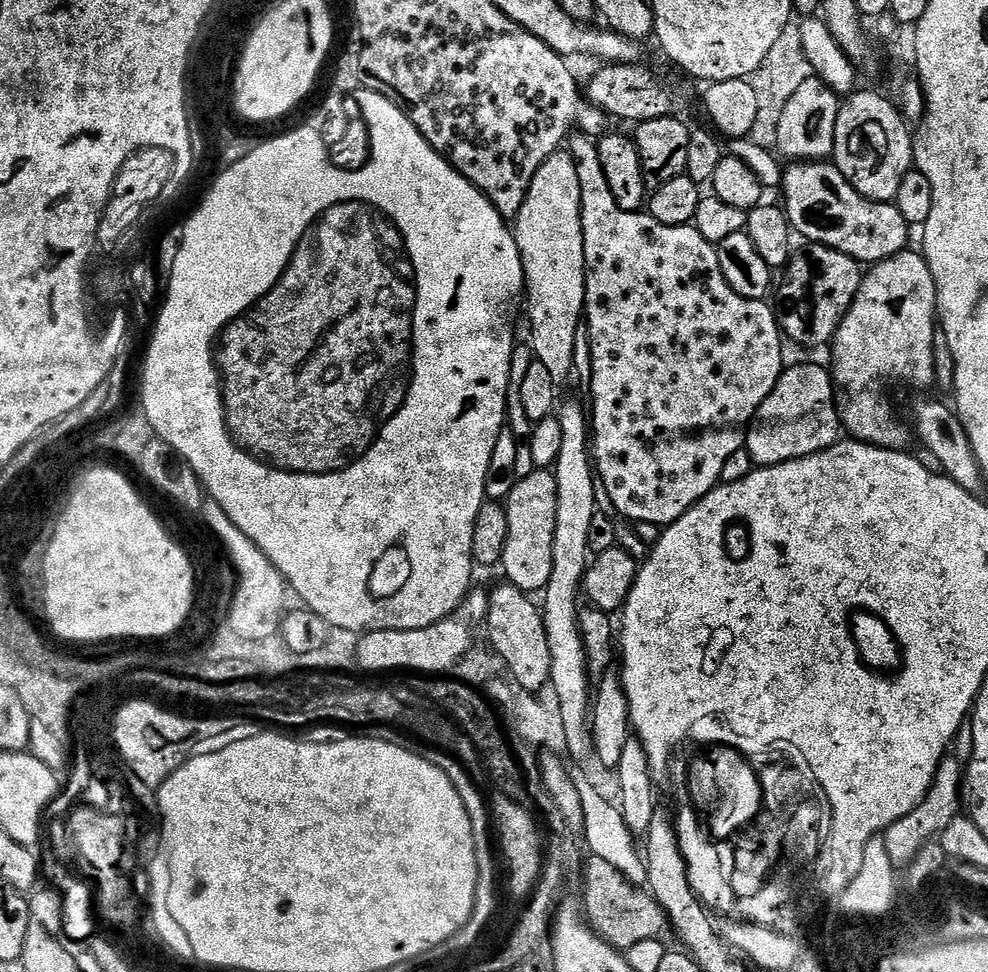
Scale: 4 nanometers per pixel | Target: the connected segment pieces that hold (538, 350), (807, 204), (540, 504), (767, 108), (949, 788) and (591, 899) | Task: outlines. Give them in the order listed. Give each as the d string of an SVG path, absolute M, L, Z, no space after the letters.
M566 150L555 152L532 176L530 190L522 202L522 210L514 217L514 235L518 242L518 250L522 254L524 267L524 286L526 289L526 316L532 323L532 356L546 370L550 370L550 378L557 382L572 372L572 363L576 360L576 339L582 336L582 317L584 311L584 243L582 242L582 214L580 203L582 190L578 186L578 170L572 155Z
M792 162L782 172L782 207L788 214L793 229L805 236L805 241L824 244L828 248L838 250L850 258L860 261L861 265L871 266L891 256L905 251L909 247L908 232L910 226L906 218L896 209L895 203L880 204L877 200L867 200L836 168L832 162Z
M548 470L531 472L526 478L517 480L506 499L508 509L508 537L502 561L507 583L529 594L543 593L550 582L550 570L554 570L554 526L558 514L558 486L555 475Z
M789 26L782 30L778 42L766 54L762 66L750 78L754 86L754 94L758 94L758 118L754 122L751 140L763 148L775 149L778 144L778 122L781 121L782 110L793 97L798 86L813 75L810 62L802 48L802 34L799 27Z
M948 755L944 758L930 790L923 802L915 807L910 814L894 822L882 834L886 846L887 857L892 867L898 872L905 871L914 860L919 850L932 839L939 837L941 832L959 815L962 808L963 767L954 758Z
M589 855L587 859L582 912L597 936L621 950L630 949L647 939L659 940L666 937L667 932L670 932L668 915L650 891L636 887L605 859L594 855Z

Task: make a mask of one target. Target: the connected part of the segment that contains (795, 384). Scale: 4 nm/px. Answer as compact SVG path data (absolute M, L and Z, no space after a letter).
M823 364L796 365L781 372L774 390L770 390L766 402L762 402L756 412L756 419L748 429L746 447L752 456L753 465L767 466L790 462L826 450L841 439L841 436L840 410L836 406L836 386L832 383L831 371Z

